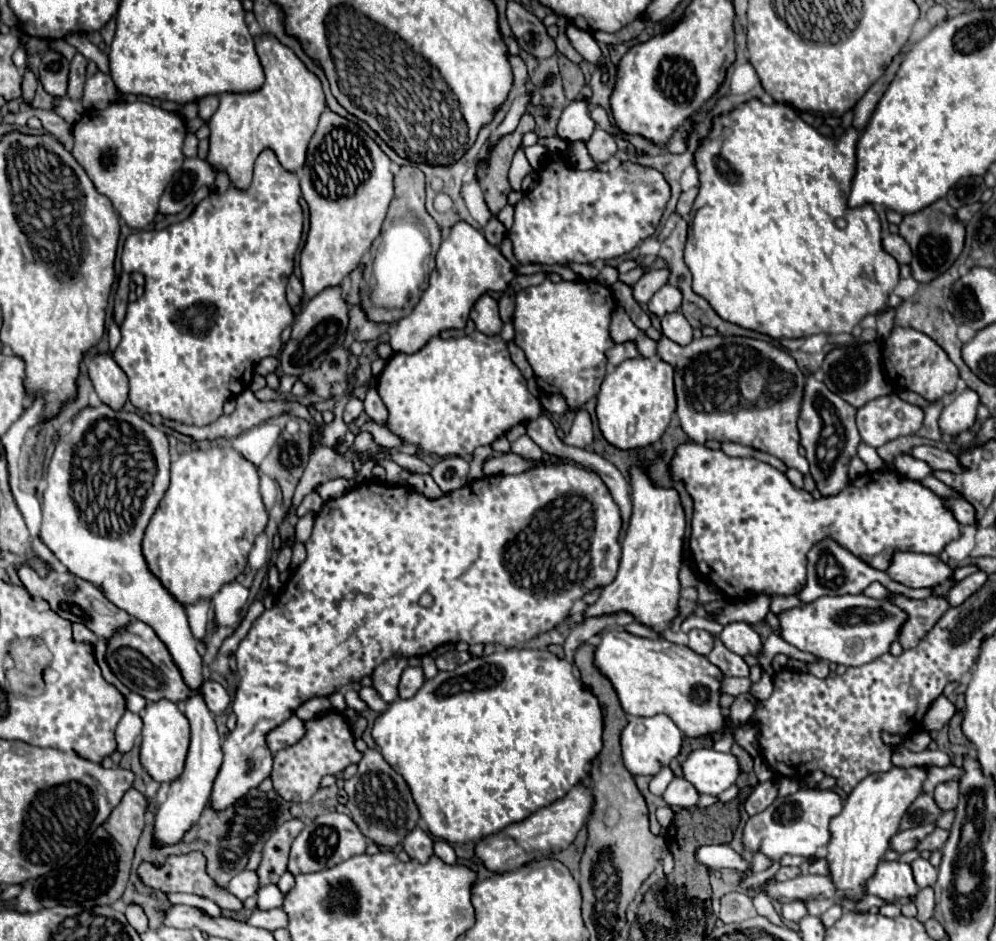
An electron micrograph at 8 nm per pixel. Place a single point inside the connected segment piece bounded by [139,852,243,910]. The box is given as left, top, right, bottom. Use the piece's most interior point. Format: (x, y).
(187, 873)

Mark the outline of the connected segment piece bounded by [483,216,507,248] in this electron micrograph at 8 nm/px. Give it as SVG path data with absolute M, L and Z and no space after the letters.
M493 216L491 220L489 220L489 224L483 228L483 234L485 234L485 238L487 238L487 242L489 244L493 244L493 246L501 246L501 242L503 242L503 238L505 238L505 226Z

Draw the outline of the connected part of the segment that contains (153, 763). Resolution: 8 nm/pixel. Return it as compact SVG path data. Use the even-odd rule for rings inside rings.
M161 700L161 702L151 702L141 710L143 718L143 732L141 732L141 766L147 770L147 774L159 782L159 784L169 784L179 778L183 772L183 762L187 758L189 750L189 722L187 718L179 712L177 704Z

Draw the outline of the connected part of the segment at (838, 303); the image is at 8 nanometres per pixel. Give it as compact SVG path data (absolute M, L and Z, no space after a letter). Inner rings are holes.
M749 100L743 108L735 108L733 112L715 118L713 130L709 138L701 144L695 166L701 174L699 178L699 194L695 200L695 210L691 210L691 222L689 222L689 238L685 246L685 262L693 274L693 290L701 298L705 298L711 308L727 322L733 322L741 328L755 330L759 334L767 334L775 340L779 338L805 338L813 334L851 334L859 322L869 314L879 314L887 308L897 308L903 304L903 298L899 298L893 288L887 290L887 286L899 284L899 264L891 254L883 250L881 244L881 222L873 206L847 206L847 192L851 190L851 180L855 176L855 146L845 144L843 136L837 140L821 136L815 128L805 124L795 110L787 104L773 104L767 106L761 100Z

